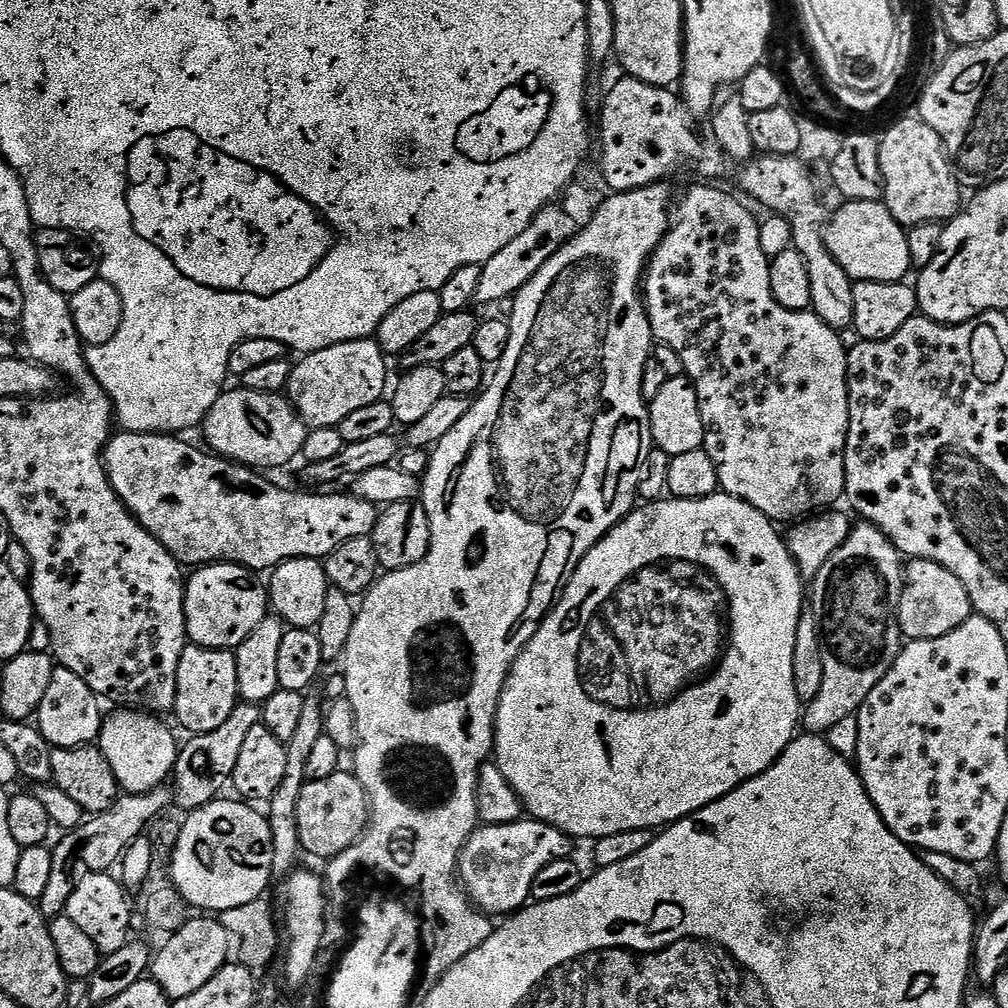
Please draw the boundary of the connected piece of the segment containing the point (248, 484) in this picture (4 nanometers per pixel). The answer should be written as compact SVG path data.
M123 430L117 431L109 439L107 446L104 447L104 468L108 471L108 481L114 486L114 490L120 496L120 500L128 507L128 511L140 521L143 528L150 535L155 536L160 541L162 547L167 548L168 553L175 560L180 561L181 565L203 566L213 562L235 562L253 570L261 570L260 568L271 570L276 565L281 564L282 561L293 560L294 558L310 558L311 560L323 561L334 550L338 550L338 546L342 546L342 542L350 542L350 538L362 538L363 536L372 535L376 525L378 508L377 505L370 503L370 501L364 501L353 494L346 494L346 496L311 496L308 492L287 492L286 489L279 488L276 484L271 484L264 477L267 475L246 468L242 464L226 460L224 457L217 456L203 447L200 448L187 444L184 438L176 434L125 432Z

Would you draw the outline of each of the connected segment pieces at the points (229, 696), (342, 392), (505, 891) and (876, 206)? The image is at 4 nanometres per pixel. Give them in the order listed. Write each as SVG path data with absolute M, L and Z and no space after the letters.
M187 643L178 662L178 686L174 717L188 734L218 730L236 709L240 700L238 690L238 662L236 653L223 648L204 648L201 644Z
M372 338L309 352L293 363L286 395L309 429L339 428L354 410L362 410L362 406L370 406L370 402L385 399L389 387L387 362L386 353Z
M521 818L512 824L477 827L460 853L459 879L466 895L485 914L512 914L529 903L534 878L550 862L566 860L573 855L573 837L541 820Z
M850 200L841 205L837 212L829 215L824 231L826 250L834 254L834 262L838 262L838 266L842 266L854 282L901 283L912 268L904 225L896 221L894 214L890 214L890 210L879 200Z

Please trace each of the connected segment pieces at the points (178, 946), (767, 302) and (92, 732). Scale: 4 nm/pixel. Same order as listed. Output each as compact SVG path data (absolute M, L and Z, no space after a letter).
M189 918L177 932L171 933L160 952L158 948L150 965L151 979L162 986L162 990L173 1002L194 994L194 990L202 990L202 986L206 986L206 982L210 982L210 978L214 978L214 974L218 974L218 970L229 963L231 956L228 955L234 952L233 937L220 924L219 919L204 919L208 920Z
M700 182L704 184L696 184L684 197L680 200L680 205L675 205L674 215L671 217L668 225L668 233L662 238L662 242L656 247L652 253L646 275L642 281L642 295L644 297L644 306L648 309L648 320L652 323L653 337L659 343L670 346L670 350L674 350L674 354L678 354L678 358L682 358L682 366L684 367L684 375L691 380L698 394L698 410L702 414L702 422L704 423L704 451L710 454L710 458L714 461L714 470L718 470L718 482L720 488L727 492L728 495L744 500L750 506L754 506L754 510L762 510L762 514L766 514L773 522L781 522L780 520L790 520L789 522L799 521L801 518L810 517L821 510L828 510L833 507L832 504L836 499L844 496L844 447L846 446L846 438L848 437L848 348L843 344L841 333L835 332L830 326L826 326L826 322L822 322L822 318L818 318L812 311L795 312L794 310L786 310L774 298L774 290L770 290L770 258L766 254L762 254L762 242L758 242L758 230L760 229L760 220L756 212L746 210L738 202L736 194L732 192L723 192L720 188L711 188L711 183Z
M57 666L50 678L50 686L46 686L39 710L34 717L35 727L46 738L46 742L53 748L82 748L92 746L100 739L106 717L105 710L100 709L101 697L97 696L78 674Z

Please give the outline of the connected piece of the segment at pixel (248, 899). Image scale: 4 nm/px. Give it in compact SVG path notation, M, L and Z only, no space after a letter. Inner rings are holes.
M217 798L211 804L196 811L189 811L183 821L181 838L172 854L171 883L184 896L185 902L193 909L205 908L205 913L219 914L235 907L252 903L265 895L268 883L274 880L274 842L268 825L268 817L263 811L255 812L253 805L239 799Z

